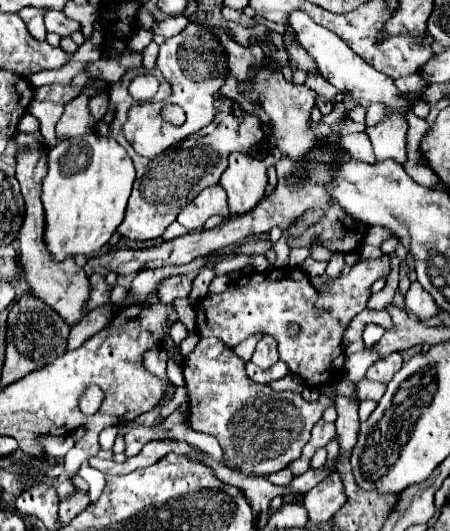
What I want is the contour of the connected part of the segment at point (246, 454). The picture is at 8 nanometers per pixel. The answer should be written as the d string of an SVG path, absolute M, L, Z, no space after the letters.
M216 337L200 339L194 351L184 359L182 373L188 389L188 427L198 433L206 433L218 439L224 457L222 463L230 469L238 469L244 475L256 475L266 477L270 473L286 469L296 457L300 457L302 447L308 443L310 429L314 423L322 417L322 411L328 405L334 405L332 399L322 397L320 403L300 403L300 393L282 391L276 393L268 385L256 385L246 375L245 362L228 347L224 341Z

